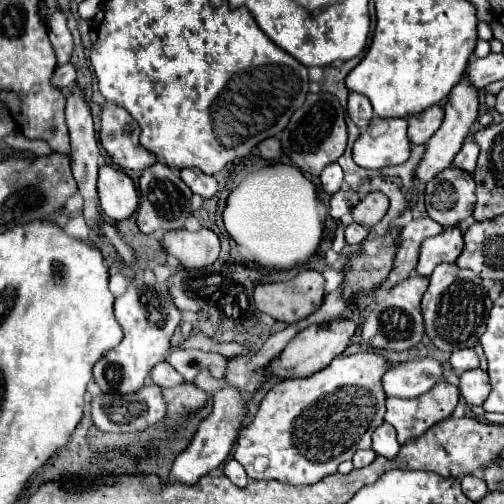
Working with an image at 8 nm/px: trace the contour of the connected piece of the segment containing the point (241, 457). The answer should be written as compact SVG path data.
M379 350L357 352L351 356L341 354L317 374L277 382L263 396L253 422L241 430L233 458L245 468L247 476L253 480L279 480L301 486L315 484L325 476L337 474L337 466L343 460L351 460L355 450L371 448L371 434L377 426L383 424L385 390L381 378L387 372L387 366L391 366L391 360L379 354Z

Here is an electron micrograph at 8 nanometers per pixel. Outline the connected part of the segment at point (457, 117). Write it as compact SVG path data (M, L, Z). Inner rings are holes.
M463 78L459 82L459 86L455 86L455 90L451 90L451 94L449 94L449 100L445 104L445 118L443 118L441 128L425 144L425 154L423 154L419 166L415 168L415 180L413 180L413 186L411 186L411 192L409 192L409 198L411 198L409 202L417 202L419 196L425 192L427 182L431 178L435 178L437 174L441 174L443 170L447 170L453 164L453 158L461 150L463 140L469 134L471 124L477 120L477 108L479 108L477 92L471 92L467 78Z

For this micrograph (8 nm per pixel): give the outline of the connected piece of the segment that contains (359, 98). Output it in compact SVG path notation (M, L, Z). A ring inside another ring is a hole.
M349 92L347 112L349 112L349 118L359 126L361 132L365 130L365 126L367 126L367 124L371 122L371 118L373 118L371 102L369 102L363 94L357 94L357 92Z

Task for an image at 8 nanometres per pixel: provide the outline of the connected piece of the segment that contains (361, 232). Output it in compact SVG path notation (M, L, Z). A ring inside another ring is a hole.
M355 222L345 228L347 244L361 244L367 238L367 234L369 234L369 230L365 226L361 226L361 224L355 224Z

